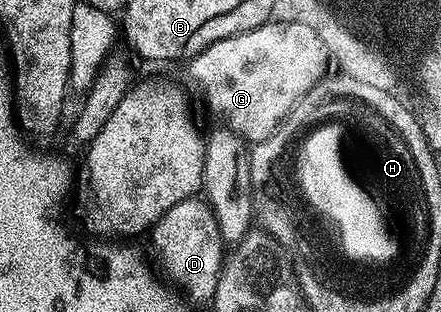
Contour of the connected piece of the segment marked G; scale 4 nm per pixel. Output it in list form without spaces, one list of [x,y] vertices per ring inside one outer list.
[[[269,21],[263,23],[260,27],[255,27],[249,31],[243,31],[237,35],[231,35],[225,39],[219,39],[209,45],[204,51],[199,51],[198,54],[192,56],[191,59],[187,60],[186,67],[188,67],[188,75],[196,82],[196,87],[200,90],[200,95],[204,98],[204,103],[221,119],[223,126],[227,130],[233,131],[234,134],[239,135],[241,139],[247,141],[249,144],[260,143],[266,138],[270,138],[274,133],[274,129],[282,122],[282,120],[288,116],[291,111],[294,101],[301,99],[308,90],[310,90],[314,84],[321,82],[325,77],[324,70],[327,69],[328,63],[330,64],[330,56],[328,50],[324,45],[325,36],[321,34],[317,28],[306,24],[300,23],[285,23],[277,21]]]

